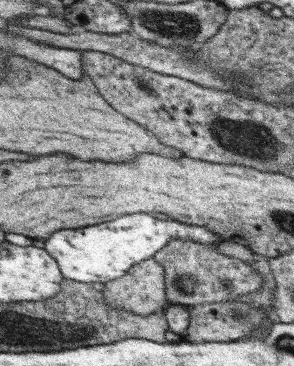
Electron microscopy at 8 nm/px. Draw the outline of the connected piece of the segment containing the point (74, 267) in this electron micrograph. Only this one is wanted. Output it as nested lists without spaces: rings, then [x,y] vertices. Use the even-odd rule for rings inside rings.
[[[136,212],[136,214],[124,214],[116,220],[102,222],[90,228],[58,230],[44,242],[44,246],[60,262],[60,268],[66,280],[104,284],[108,280],[116,280],[124,276],[134,264],[140,264],[152,258],[156,250],[160,250],[170,238],[176,238],[176,236],[192,240],[192,242],[202,242],[202,244],[220,242],[220,234],[208,228],[182,224],[182,222],[170,222],[170,220],[156,220],[148,214]]]

